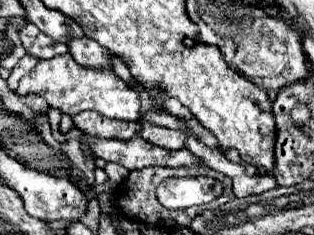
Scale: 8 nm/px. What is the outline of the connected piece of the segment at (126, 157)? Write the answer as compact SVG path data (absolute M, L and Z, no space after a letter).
M84 137L82 145L94 153L94 157L100 157L104 161L114 161L126 167L128 171L144 169L148 165L160 165L160 167L190 167L198 165L204 167L206 163L196 157L192 151L166 151L162 147L150 145L142 137L134 137L130 141L118 141L118 139L96 139L96 137Z

